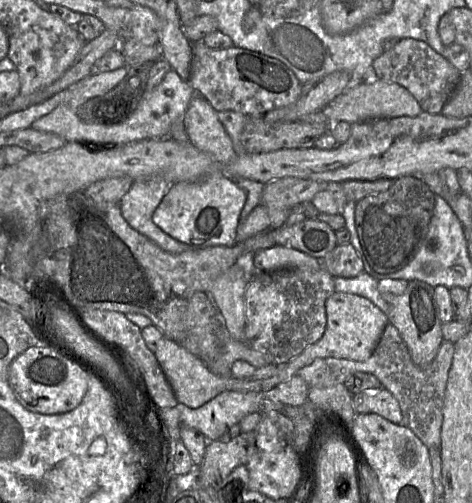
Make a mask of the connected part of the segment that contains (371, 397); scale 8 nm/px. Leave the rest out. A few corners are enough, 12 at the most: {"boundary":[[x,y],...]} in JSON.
{"boundary":[[386,388],[352,396],[357,413],[403,425],[397,399]]}

